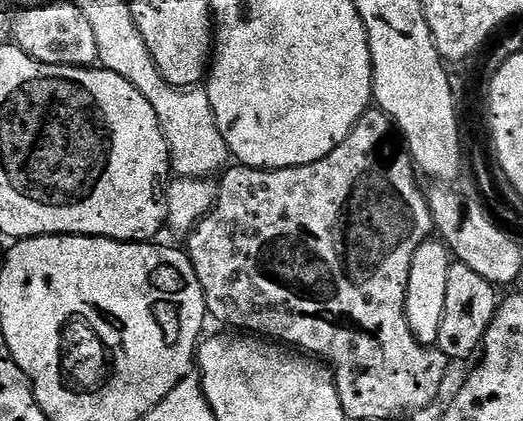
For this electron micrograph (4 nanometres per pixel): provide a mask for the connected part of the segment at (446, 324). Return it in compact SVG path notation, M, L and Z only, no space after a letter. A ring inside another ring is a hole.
M458 263L449 267L449 280L445 290L445 315L441 319L441 335L437 348L452 362L474 358L480 352L485 335L495 318L497 297L496 286L489 284L477 271Z

